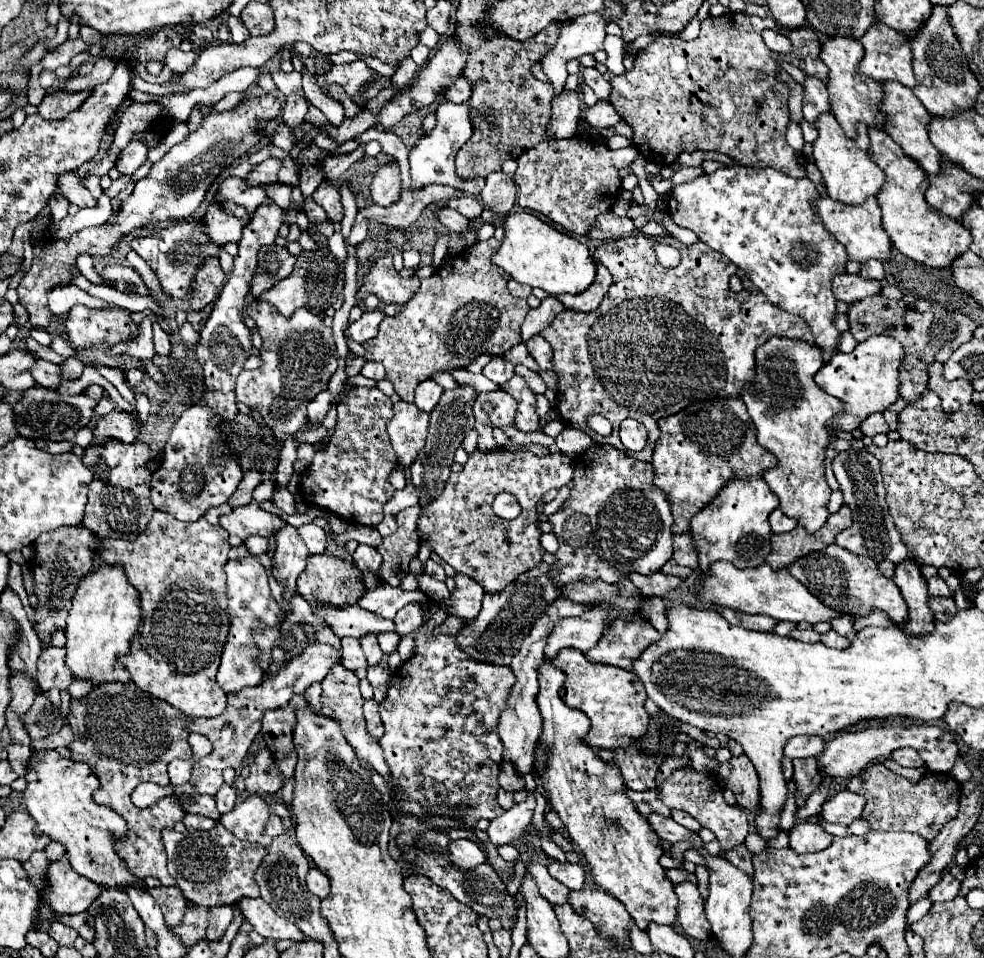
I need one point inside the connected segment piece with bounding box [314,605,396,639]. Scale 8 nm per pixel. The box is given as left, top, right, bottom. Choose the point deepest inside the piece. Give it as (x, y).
(354, 622)

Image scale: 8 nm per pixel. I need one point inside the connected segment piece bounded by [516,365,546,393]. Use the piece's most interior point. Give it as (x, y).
(533, 379)

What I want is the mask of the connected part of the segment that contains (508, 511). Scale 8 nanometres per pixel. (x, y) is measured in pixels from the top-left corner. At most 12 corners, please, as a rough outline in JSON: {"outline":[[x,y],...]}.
{"outline":[[500,493],[496,497],[496,515],[514,519],[520,505],[514,495]]}

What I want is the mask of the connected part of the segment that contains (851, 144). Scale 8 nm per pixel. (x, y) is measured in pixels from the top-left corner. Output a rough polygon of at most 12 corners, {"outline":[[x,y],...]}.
{"outline":[[832,113],[814,125],[828,195],[860,205],[886,177],[868,157],[868,127],[848,139]]}

